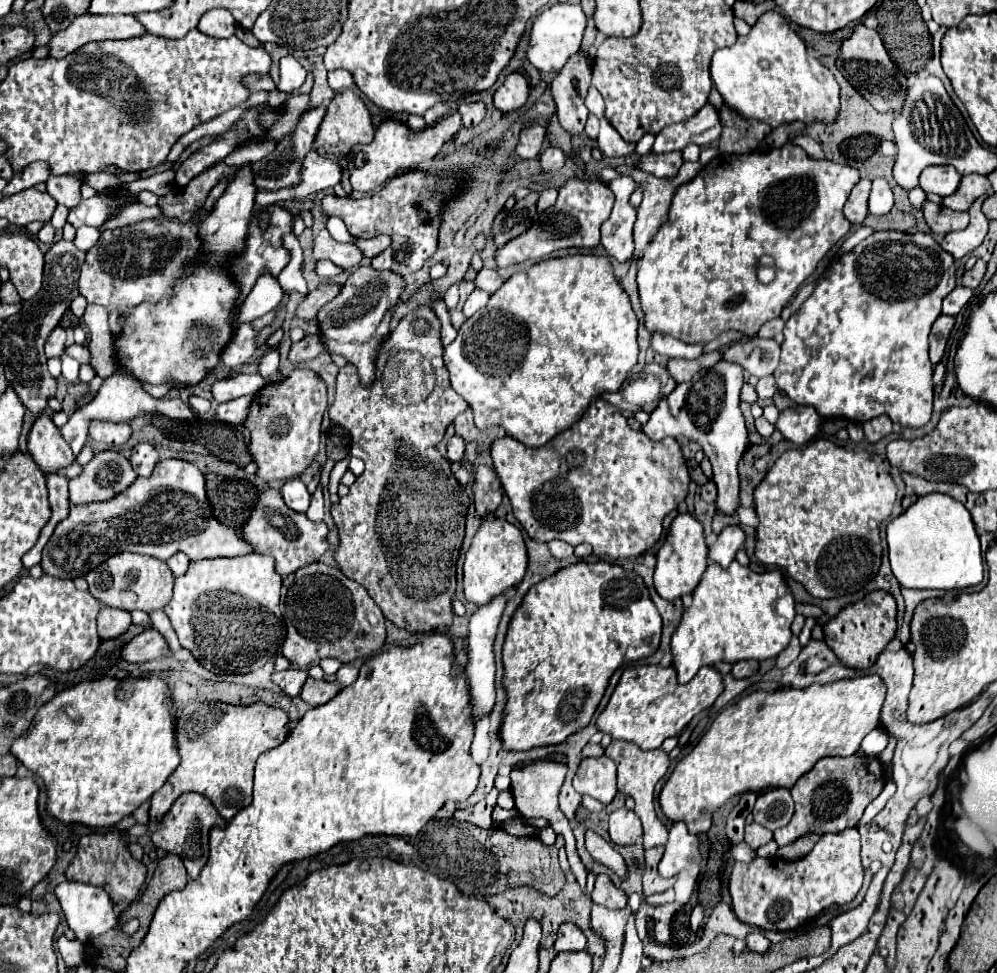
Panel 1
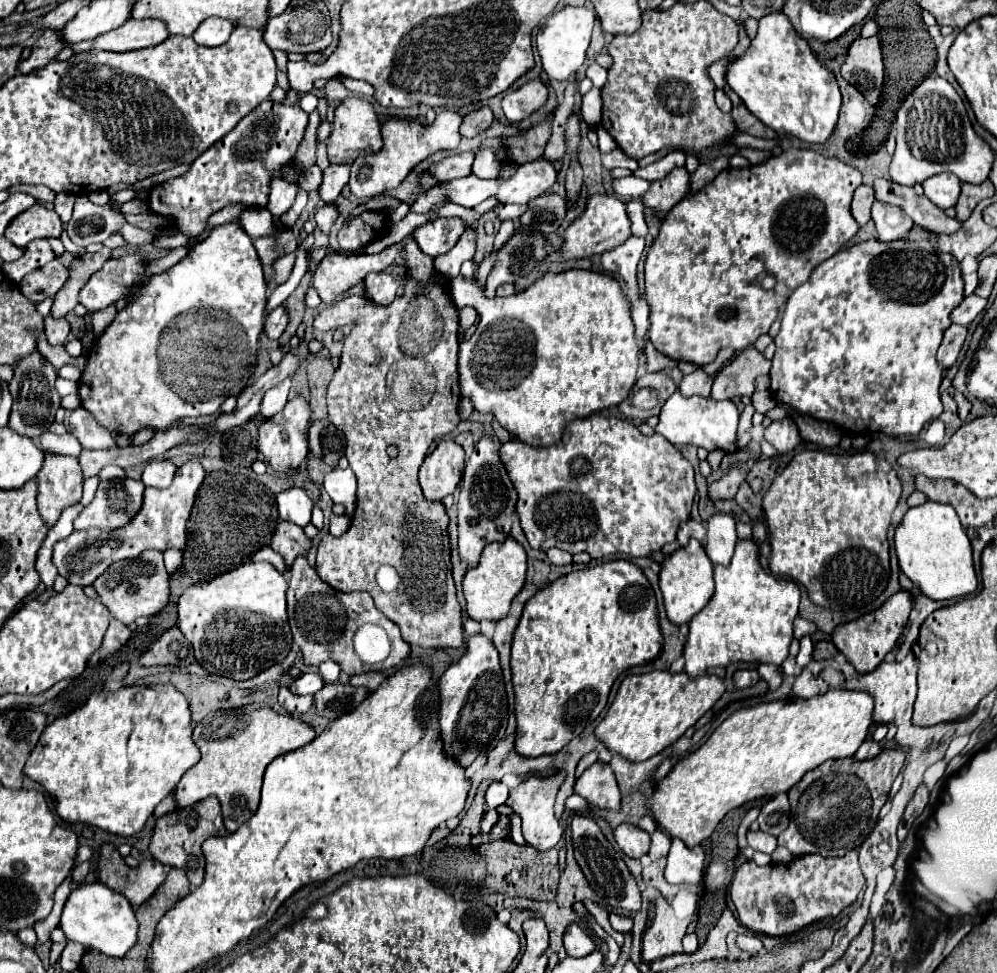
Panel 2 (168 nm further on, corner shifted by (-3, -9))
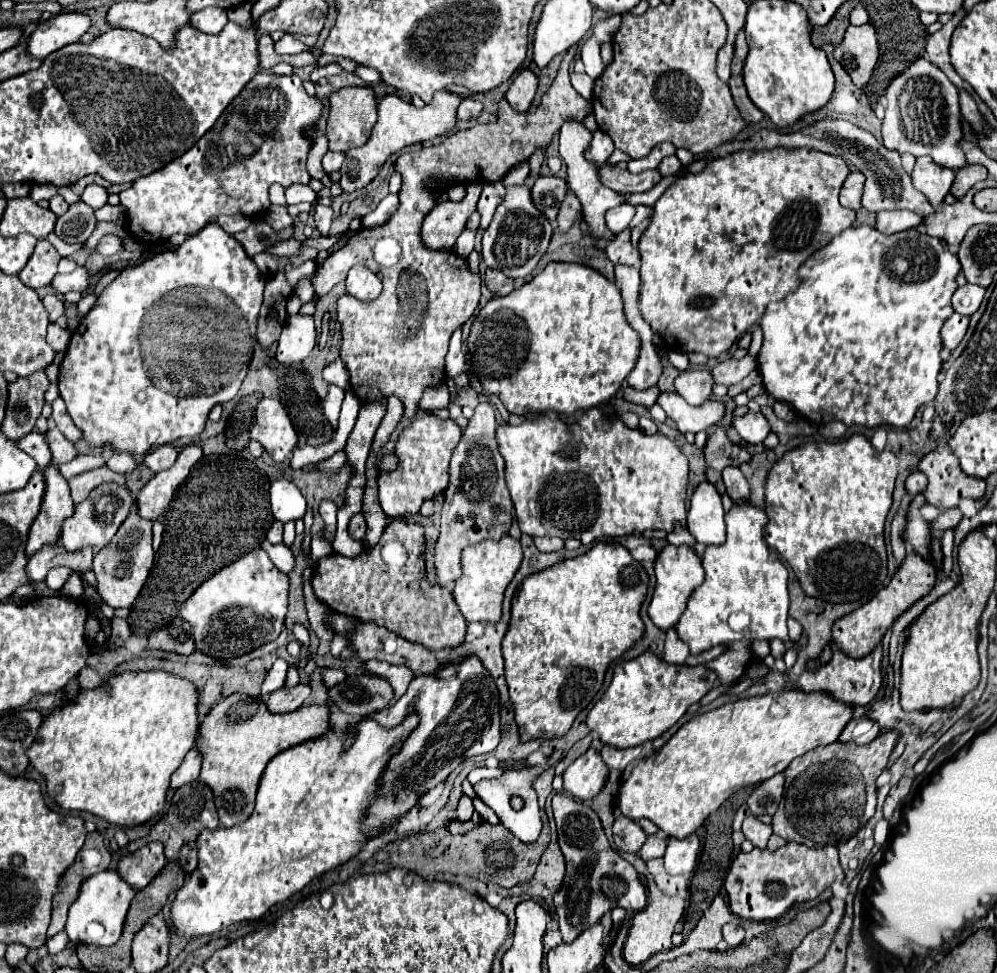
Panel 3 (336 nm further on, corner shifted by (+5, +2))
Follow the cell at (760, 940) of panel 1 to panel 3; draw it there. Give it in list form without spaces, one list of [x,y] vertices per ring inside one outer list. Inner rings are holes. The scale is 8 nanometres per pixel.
[[[725,924],[725,926],[723,926],[723,940],[725,940],[731,948],[739,946],[739,944],[743,942],[743,928],[737,926],[737,924]]]

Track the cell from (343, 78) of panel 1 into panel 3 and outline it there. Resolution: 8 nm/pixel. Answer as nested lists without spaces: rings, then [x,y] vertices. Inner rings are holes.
[[[359,66],[357,68],[357,72],[355,72],[359,78],[363,78],[367,84],[381,84],[383,80],[381,80],[381,74],[377,72],[377,70],[373,70],[373,68],[365,68],[365,66]]]

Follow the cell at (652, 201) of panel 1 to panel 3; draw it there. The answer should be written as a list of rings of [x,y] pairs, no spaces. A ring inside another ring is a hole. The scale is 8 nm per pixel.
[[[667,156],[667,158],[663,158],[661,164],[659,164],[661,176],[671,176],[671,174],[675,174],[675,172],[681,170],[681,168],[683,168],[683,164],[679,162],[677,156]]]

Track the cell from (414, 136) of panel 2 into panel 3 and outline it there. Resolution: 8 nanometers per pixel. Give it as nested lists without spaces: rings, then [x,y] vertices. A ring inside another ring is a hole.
[[[437,92],[433,102],[423,106],[421,110],[415,108],[411,102],[401,100],[395,94],[387,94],[381,102],[379,102],[379,120],[369,136],[369,140],[359,146],[359,148],[351,148],[347,152],[347,158],[343,162],[341,168],[341,190],[343,192],[357,192],[359,188],[365,188],[381,170],[381,166],[385,164],[385,160],[403,150],[405,146],[417,144],[417,142],[425,142],[425,140],[433,140],[437,136],[443,136],[447,132],[451,132],[457,124],[457,108],[461,104],[461,98],[451,94],[451,92]]]

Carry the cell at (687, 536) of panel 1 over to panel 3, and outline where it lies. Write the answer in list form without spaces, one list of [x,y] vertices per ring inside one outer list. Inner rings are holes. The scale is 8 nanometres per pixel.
[[[667,544],[655,560],[655,578],[657,578],[657,582],[655,582],[655,590],[653,590],[653,598],[647,608],[647,614],[657,628],[669,630],[679,622],[685,602],[691,596],[691,592],[705,580],[701,558],[689,546]]]

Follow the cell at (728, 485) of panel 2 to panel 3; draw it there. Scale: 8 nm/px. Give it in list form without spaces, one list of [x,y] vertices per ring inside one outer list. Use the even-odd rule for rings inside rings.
[[[717,428],[715,434],[707,440],[705,462],[709,468],[723,470],[727,466],[739,466],[739,464],[749,462],[749,460],[751,460],[751,454],[745,448],[729,442],[725,428]]]

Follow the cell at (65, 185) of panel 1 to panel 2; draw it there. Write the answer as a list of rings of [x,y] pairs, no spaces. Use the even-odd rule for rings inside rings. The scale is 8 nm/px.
[[[61,191],[61,193],[55,195],[53,205],[55,205],[55,211],[61,217],[61,221],[69,223],[71,221],[71,213],[73,213],[73,205],[75,205],[75,195],[67,193],[67,191]]]

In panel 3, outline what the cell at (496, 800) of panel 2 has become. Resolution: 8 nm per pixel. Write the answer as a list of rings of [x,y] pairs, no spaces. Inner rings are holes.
[[[475,768],[475,770],[471,770],[471,774],[467,776],[467,780],[471,784],[477,784],[483,778],[495,778],[495,776],[501,776],[503,772],[504,770],[501,770],[501,768]]]

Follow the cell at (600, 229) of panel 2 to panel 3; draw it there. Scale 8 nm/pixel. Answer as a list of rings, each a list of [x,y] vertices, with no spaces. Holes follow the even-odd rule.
[[[623,204],[623,206],[615,206],[611,208],[611,212],[607,212],[607,226],[619,234],[621,230],[625,230],[631,222],[631,218],[635,216],[635,208],[629,206],[629,204]]]

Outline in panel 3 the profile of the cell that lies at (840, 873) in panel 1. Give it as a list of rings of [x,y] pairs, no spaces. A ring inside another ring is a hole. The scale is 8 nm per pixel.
[[[787,842],[775,852],[769,852],[767,848],[753,848],[749,854],[739,852],[727,872],[725,890],[729,894],[729,906],[733,914],[763,922],[783,916],[795,902],[815,900],[825,888],[829,888],[833,882],[841,882],[843,878],[845,874],[835,846],[807,848],[803,844]]]

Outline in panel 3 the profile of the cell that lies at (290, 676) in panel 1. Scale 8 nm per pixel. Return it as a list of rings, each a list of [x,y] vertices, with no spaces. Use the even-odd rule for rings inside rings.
[[[297,684],[295,688],[279,688],[269,696],[267,708],[269,712],[293,712],[299,706],[303,706],[309,694],[311,694],[309,684]]]

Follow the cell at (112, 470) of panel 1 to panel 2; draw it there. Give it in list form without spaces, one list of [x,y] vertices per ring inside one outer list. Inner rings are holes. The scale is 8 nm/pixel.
[[[129,477],[101,481],[93,501],[77,515],[75,529],[121,527],[137,515],[143,503],[143,489],[141,481]]]

